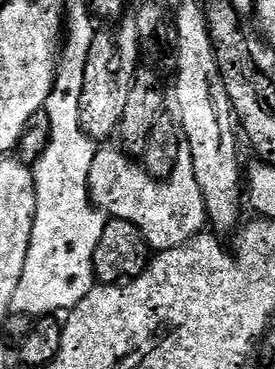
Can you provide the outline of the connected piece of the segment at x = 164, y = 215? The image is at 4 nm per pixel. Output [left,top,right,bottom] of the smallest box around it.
[88,143,209,251]

